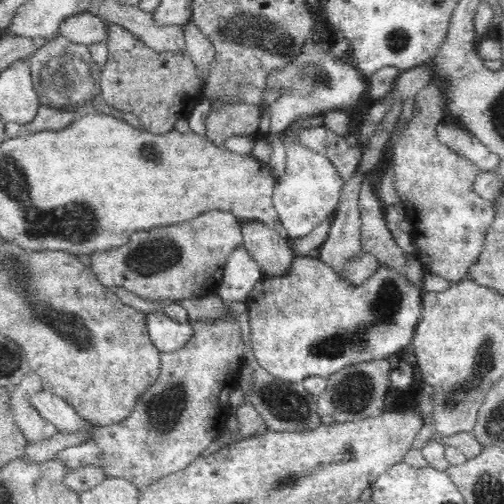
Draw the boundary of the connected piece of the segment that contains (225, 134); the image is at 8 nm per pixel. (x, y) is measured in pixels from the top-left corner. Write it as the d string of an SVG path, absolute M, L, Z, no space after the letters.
M227 103L221 109L208 113L207 138L214 145L224 145L232 136L257 136L262 116L262 105Z

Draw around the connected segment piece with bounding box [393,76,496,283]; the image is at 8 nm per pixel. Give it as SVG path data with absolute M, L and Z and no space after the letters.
M434 76L415 96L414 108L418 112L411 118L412 124L408 123L408 128L402 132L402 136L396 136L393 140L396 163L394 173L396 191L405 207L405 219L413 226L410 235L417 248L417 259L427 272L456 283L464 280L484 250L484 238L488 228L492 226L496 209L492 201L481 198L473 190L473 184L481 170L469 160L465 160L464 156L458 156L456 152L438 141L436 130L444 114L444 107L444 85Z

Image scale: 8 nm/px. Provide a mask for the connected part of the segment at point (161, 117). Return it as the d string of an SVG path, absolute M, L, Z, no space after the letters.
M109 21L106 25L108 25L106 48L109 50L109 54L100 75L103 101L120 112L136 114L140 120L138 126L154 135L164 135L175 130L176 122L180 118L189 118L194 106L204 97L204 91L200 89L200 75L198 75L196 63L192 61L190 53L186 49L178 52L155 51L123 26L112 24Z

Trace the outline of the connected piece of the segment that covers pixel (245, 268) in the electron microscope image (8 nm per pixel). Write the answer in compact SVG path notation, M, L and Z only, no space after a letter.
M244 244L228 257L217 294L224 303L245 301L260 278L264 278L261 267Z

